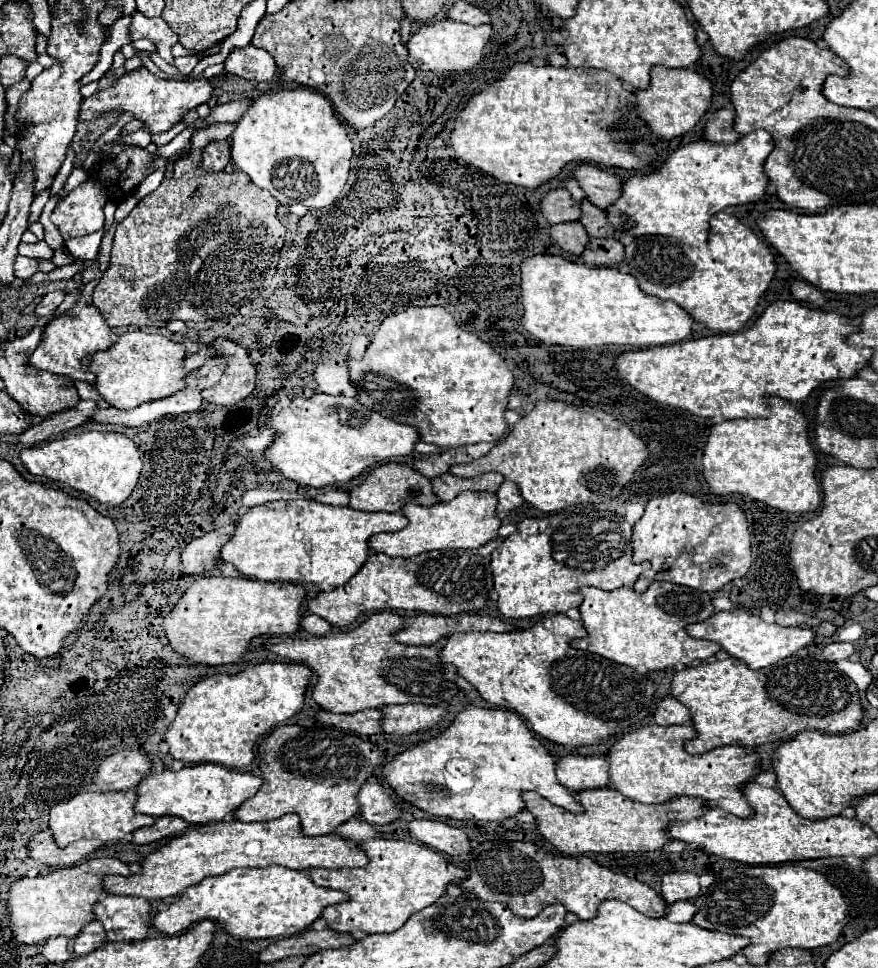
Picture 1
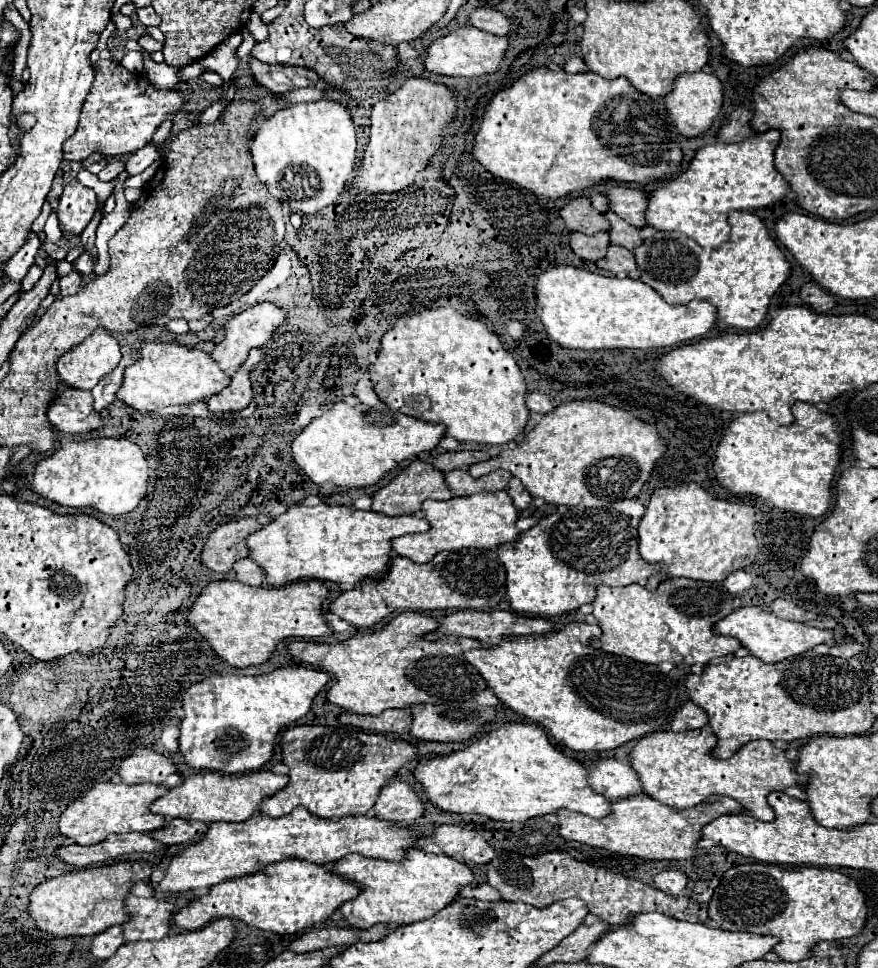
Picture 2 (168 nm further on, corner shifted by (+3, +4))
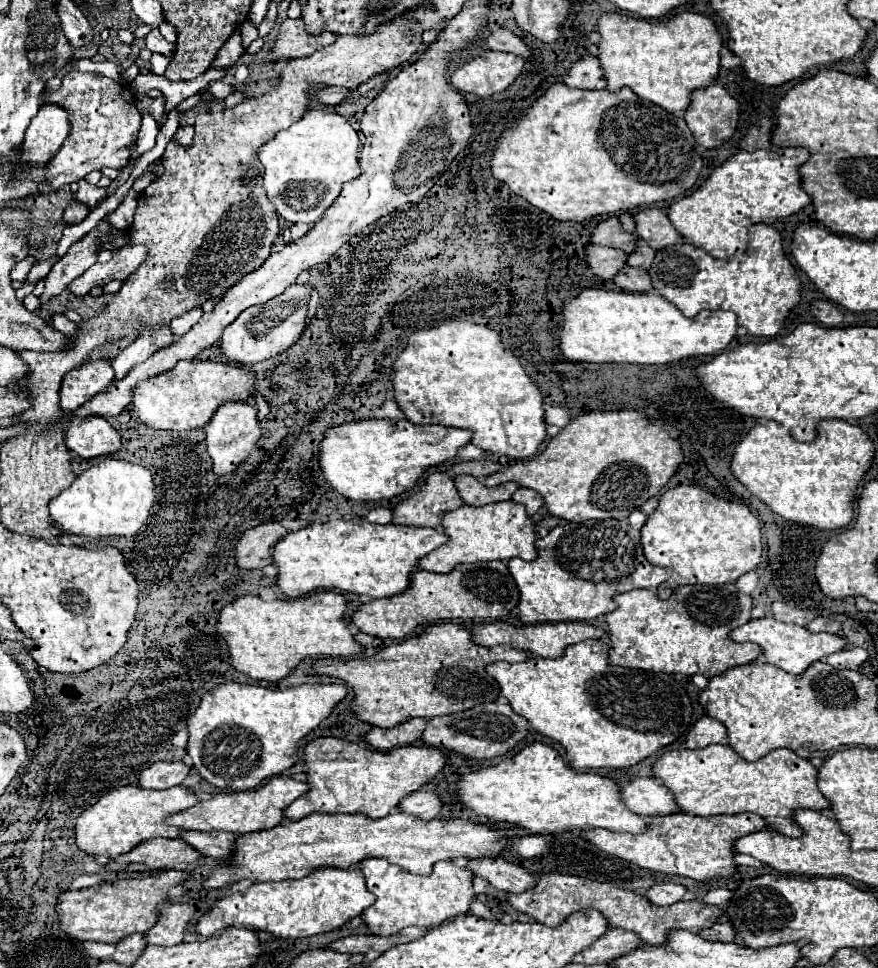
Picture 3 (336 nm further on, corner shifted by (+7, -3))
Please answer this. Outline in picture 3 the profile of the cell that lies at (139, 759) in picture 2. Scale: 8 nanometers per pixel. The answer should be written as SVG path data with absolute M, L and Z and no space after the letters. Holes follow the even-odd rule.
M182 760L178 762L156 762L142 770L138 786L142 788L172 788L182 784L182 780L188 776L190 766Z

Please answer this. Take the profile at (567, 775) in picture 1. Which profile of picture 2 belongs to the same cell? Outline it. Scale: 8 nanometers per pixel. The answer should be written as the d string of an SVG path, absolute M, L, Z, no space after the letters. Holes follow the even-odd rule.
M598 759L588 771L590 787L606 799L622 799L642 793L640 781L630 765L618 763L616 759Z

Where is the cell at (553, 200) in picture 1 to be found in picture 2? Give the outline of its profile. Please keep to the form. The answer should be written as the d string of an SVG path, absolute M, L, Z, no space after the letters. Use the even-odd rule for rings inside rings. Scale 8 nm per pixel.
M586 197L570 199L558 213L570 231L582 231L586 235L608 231L608 221L602 217L602 213L590 207L590 201Z

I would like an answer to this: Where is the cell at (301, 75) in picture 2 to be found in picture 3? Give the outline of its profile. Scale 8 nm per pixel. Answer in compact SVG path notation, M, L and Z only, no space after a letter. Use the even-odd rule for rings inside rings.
M324 86L318 94L316 94L316 98L322 102L322 104L326 104L326 106L338 106L338 104L342 104L342 102L346 102L348 100L348 90L346 88L334 88L334 86Z

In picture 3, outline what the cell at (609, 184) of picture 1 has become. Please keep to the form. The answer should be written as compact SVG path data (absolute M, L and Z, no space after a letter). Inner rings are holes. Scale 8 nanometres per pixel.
M646 208L636 214L636 234L646 240L654 250L662 250L684 240L678 230L674 230L668 214L660 208Z

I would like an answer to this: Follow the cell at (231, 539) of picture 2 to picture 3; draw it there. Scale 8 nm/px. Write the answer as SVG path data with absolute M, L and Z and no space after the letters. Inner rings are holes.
M268 522L268 524L270 528L260 524L242 534L236 546L238 568L252 570L272 564L272 548L284 534L288 534L288 530L280 522Z

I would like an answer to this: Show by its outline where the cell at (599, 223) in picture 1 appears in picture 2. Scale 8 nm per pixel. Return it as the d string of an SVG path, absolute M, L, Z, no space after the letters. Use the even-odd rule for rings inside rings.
M606 211L604 215L606 215L608 223L610 223L608 235L610 235L610 241L612 241L614 245L624 245L626 249L634 249L636 245L642 245L642 237L638 239L640 233L638 233L636 227L628 225L626 221L622 221L622 219L620 219L616 213L612 213L612 211Z

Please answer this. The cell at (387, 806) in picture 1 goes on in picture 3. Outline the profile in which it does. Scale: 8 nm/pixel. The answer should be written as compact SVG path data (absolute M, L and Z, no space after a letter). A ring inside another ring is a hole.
M418 790L418 792L406 796L406 798L400 802L400 810L402 810L402 812L420 816L420 818L424 818L424 820L436 818L436 816L440 814L442 806L444 806L442 798L440 798L436 792L430 792L430 790Z

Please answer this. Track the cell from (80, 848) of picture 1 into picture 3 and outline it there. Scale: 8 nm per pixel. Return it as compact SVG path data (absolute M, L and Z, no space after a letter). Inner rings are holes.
M152 838L118 860L112 860L108 868L114 872L158 872L166 868L178 868L180 864L190 864L202 856L204 854L180 838Z

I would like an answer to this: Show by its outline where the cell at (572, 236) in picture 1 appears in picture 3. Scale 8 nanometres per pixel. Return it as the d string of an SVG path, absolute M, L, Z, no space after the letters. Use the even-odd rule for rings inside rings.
M588 246L586 252L586 262L590 264L590 270L604 278L604 280L612 280L614 274L618 274L618 270L624 270L624 266L628 264L628 254L616 248L604 248L604 246Z

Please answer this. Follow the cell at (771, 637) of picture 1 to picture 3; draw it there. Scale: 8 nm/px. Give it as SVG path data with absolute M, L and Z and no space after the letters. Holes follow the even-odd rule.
M774 618L752 620L752 622L732 630L730 638L734 642L756 642L756 644L760 644L764 648L764 654L762 654L764 660L768 664L774 664L774 666L782 668L784 672L790 672L790 674L802 674L812 662L818 662L824 656L830 656L830 654L846 648L846 640L836 636L836 634L824 634L824 632L814 634L814 632L808 632L806 628L802 628L802 626L778 622Z

